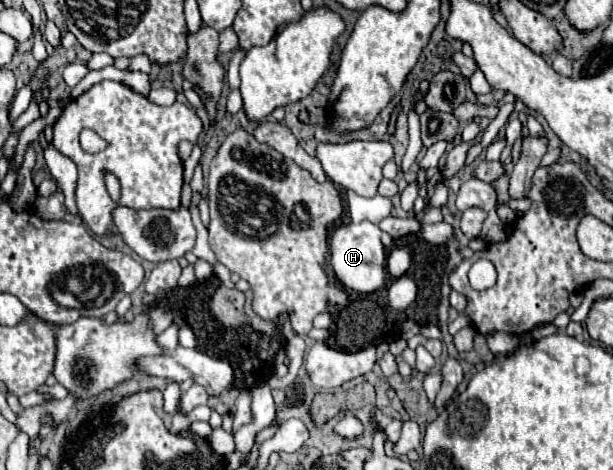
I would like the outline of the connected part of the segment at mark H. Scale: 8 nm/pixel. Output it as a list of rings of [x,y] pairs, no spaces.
[[[371,221],[347,223],[337,227],[329,239],[331,265],[337,279],[357,293],[377,291],[385,283],[385,247],[381,243],[381,229]]]

